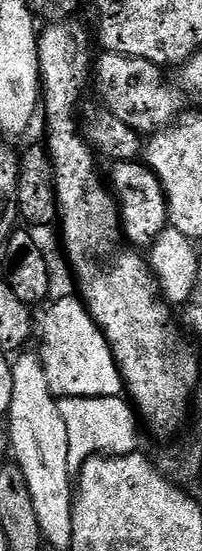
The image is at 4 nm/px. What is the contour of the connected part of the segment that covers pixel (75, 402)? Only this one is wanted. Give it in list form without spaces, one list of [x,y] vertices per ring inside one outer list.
[[[62,397],[59,405],[63,424],[67,424],[67,448],[69,449],[67,460],[70,471],[80,471],[82,464],[89,458],[132,454],[138,449],[137,426],[139,427],[139,422],[135,417],[134,407],[124,397]]]

